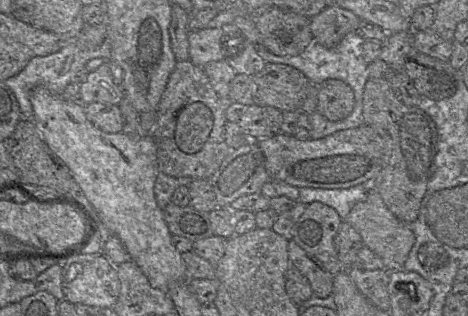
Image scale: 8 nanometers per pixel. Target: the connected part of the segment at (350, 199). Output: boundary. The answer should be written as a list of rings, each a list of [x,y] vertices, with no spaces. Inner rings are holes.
[[[357,185],[350,188],[322,189],[302,187],[299,189],[298,202],[308,205],[321,202],[337,211],[342,220],[346,220],[353,206],[363,201],[370,185]]]

